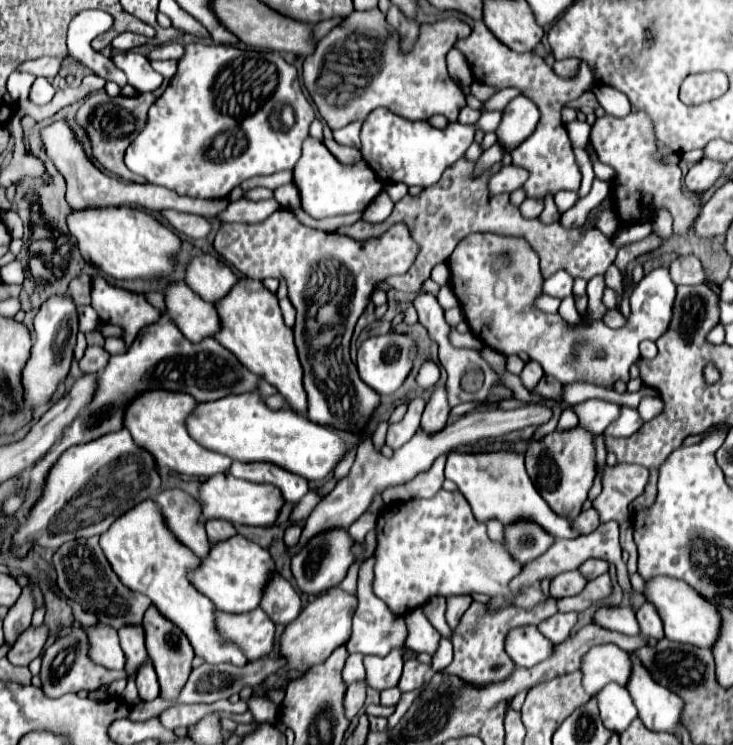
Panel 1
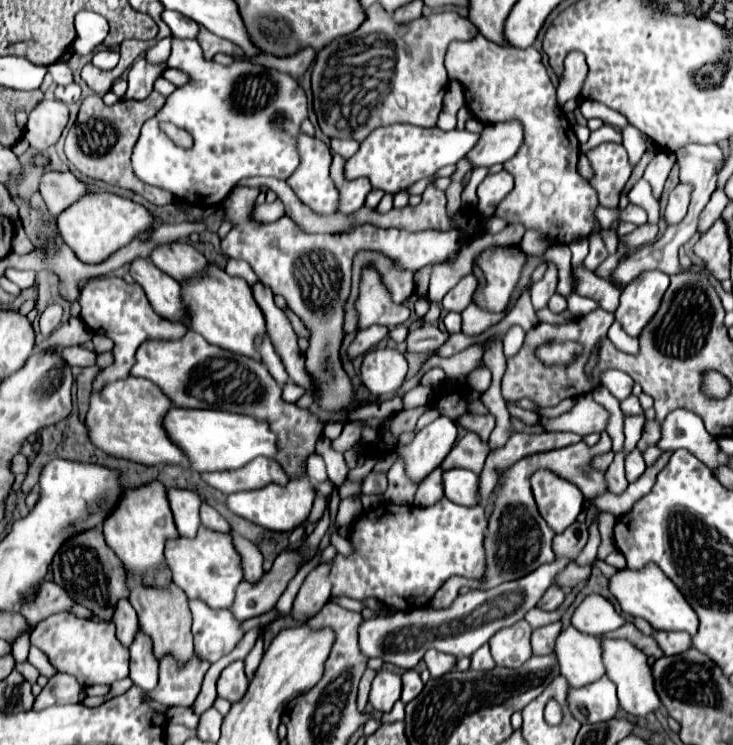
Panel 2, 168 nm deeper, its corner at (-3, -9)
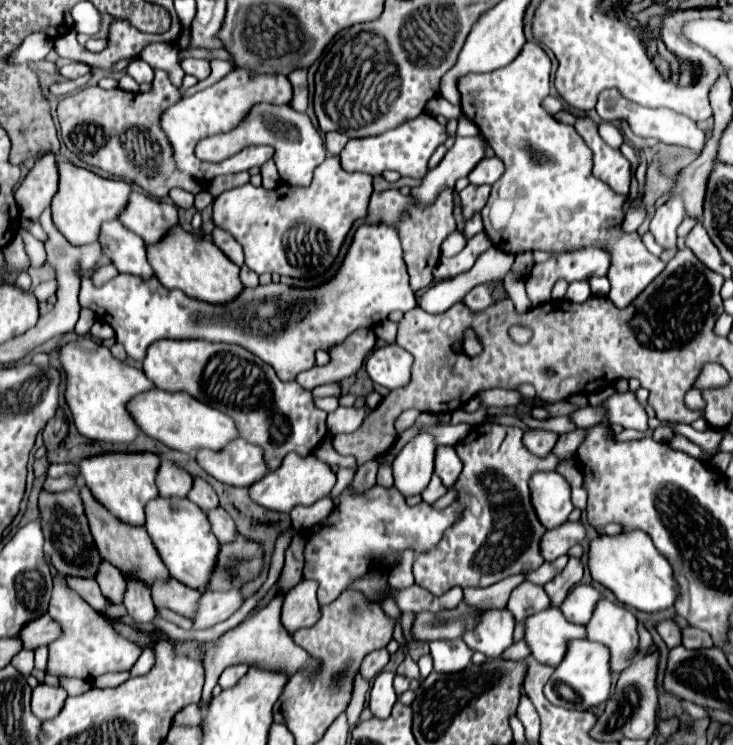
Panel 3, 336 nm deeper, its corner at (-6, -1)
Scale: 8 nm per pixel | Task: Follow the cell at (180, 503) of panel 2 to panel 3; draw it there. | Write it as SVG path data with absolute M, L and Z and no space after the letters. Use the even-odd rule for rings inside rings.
M162 462L156 480L158 480L158 494L162 498L166 496L184 498L192 488L192 476L184 468L176 466L174 462Z

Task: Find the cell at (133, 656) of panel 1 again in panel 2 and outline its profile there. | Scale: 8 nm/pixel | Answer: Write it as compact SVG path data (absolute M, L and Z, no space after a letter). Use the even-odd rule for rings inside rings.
M119 600L117 608L115 608L113 622L117 624L117 640L119 640L125 648L129 648L131 642L135 640L137 632L139 632L137 614L135 614L133 606L129 604L129 600Z

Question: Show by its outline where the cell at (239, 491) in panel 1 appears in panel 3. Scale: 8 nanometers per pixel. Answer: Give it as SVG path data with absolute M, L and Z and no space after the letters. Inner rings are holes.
M288 454L286 460L282 460L282 466L276 468L274 472L268 472L262 480L250 486L250 496L254 502L268 510L278 510L278 512L290 512L296 504L310 506L320 498L330 496L330 490L336 484L336 472L322 460L316 458L316 454L310 456L298 456L298 454Z

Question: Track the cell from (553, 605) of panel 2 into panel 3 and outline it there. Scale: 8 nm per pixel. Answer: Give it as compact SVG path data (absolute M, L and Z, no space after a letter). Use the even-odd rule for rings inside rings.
M522 582L520 586L516 586L510 594L510 600L508 600L508 610L514 614L514 620L522 622L524 618L544 610L550 606L550 600L544 592L542 586L538 584L532 584L532 582Z

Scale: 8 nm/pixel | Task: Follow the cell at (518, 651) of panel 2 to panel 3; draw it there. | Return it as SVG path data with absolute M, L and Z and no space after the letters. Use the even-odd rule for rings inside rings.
M490 610L482 620L478 620L478 628L474 632L466 632L462 640L470 646L470 650L482 652L488 658L498 658L510 644L514 632L514 616L504 610Z

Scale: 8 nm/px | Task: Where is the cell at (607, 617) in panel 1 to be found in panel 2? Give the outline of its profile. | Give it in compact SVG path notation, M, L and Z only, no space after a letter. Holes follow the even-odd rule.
M591 594L575 610L571 622L579 632L599 636L621 628L627 620L613 608L613 604L607 598Z

